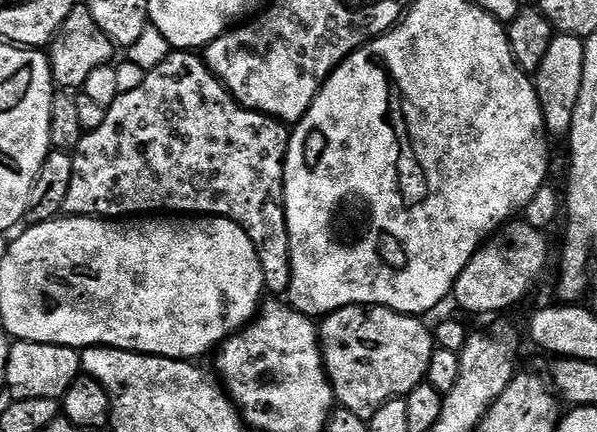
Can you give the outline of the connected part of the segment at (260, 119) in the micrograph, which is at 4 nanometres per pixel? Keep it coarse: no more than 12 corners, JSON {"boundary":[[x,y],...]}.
{"boundary":[[175,50],[73,153],[69,216],[210,214],[291,291],[288,125]]}

